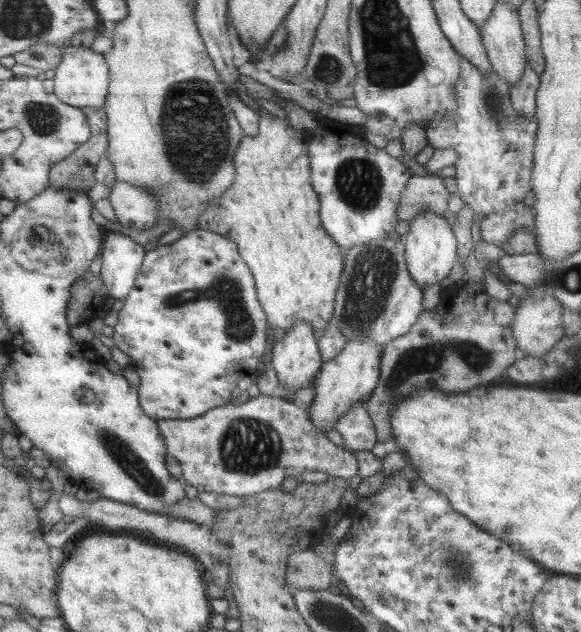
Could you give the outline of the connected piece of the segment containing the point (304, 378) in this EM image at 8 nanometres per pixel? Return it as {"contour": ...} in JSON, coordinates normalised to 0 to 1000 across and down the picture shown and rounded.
{"contour":[[[516,508],[513,514],[478,533],[472,547],[468,576],[472,578],[480,601],[499,619],[515,619],[532,612],[554,590],[559,570],[551,551],[552,528],[546,527],[537,511]]]}

